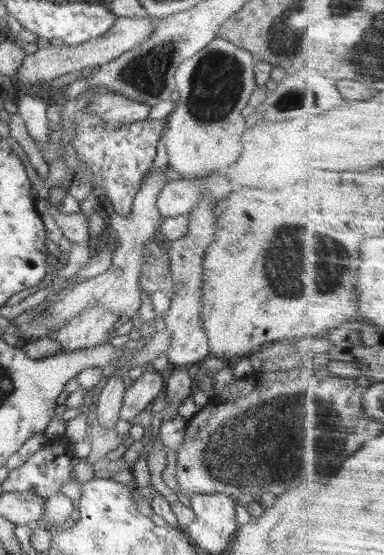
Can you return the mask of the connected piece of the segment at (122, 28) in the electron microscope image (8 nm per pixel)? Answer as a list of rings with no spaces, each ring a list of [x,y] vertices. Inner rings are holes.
[[[148,16],[148,18],[119,17],[116,24],[106,34],[102,34],[98,38],[92,38],[88,42],[72,46],[66,44],[54,46],[50,44],[46,48],[29,50],[22,66],[17,70],[18,81],[16,85],[25,89],[34,86],[34,84],[40,84],[40,82],[52,81],[58,76],[68,74],[68,72],[82,71],[89,67],[100,67],[120,57],[123,52],[140,46],[152,33],[156,21],[158,21],[158,18],[152,16]]]

